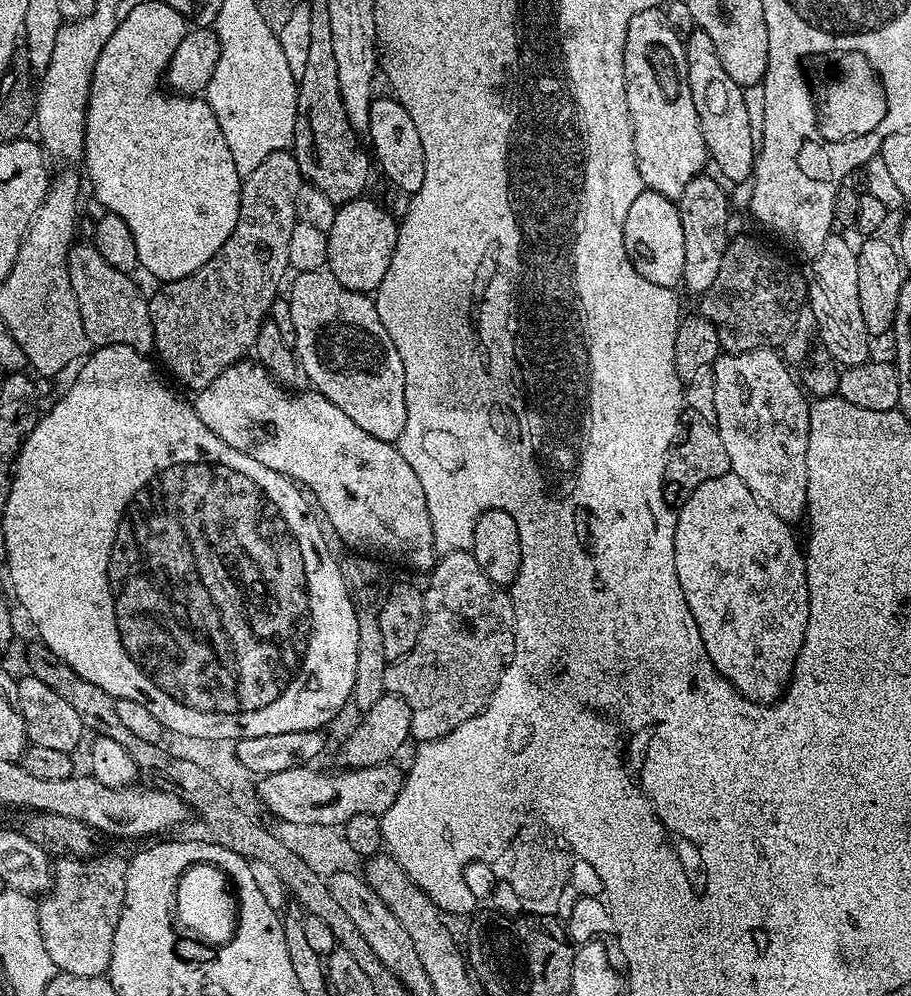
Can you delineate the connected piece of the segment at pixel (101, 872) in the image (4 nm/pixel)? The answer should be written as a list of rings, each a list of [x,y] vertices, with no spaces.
[[[100,855],[57,859],[52,869],[52,886],[39,897],[36,905],[38,926],[42,930],[42,942],[50,954],[50,962],[54,962],[56,969],[66,974],[102,976],[110,966],[114,950],[114,930],[118,930],[118,918],[124,905],[128,865],[125,857]]]

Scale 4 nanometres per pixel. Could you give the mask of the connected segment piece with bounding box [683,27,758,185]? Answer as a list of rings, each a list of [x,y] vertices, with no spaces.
[[[693,27],[690,38],[683,41],[690,98],[694,98],[694,110],[698,110],[698,122],[711,167],[716,167],[715,171],[729,185],[740,184],[743,180],[745,183],[756,167],[758,150],[750,130],[744,89],[734,82],[734,78],[730,78],[730,74],[726,74],[722,58],[718,58],[718,50],[714,47],[714,42],[710,42],[710,34]]]

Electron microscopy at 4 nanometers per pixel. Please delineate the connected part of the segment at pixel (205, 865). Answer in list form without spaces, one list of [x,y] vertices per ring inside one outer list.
[[[192,860],[192,864],[184,864],[184,868],[176,872],[172,890],[174,888],[178,890],[184,924],[172,924],[168,920],[168,932],[172,932],[172,957],[192,968],[220,960],[224,948],[236,944],[240,924],[244,924],[244,904],[236,876],[232,876],[228,868],[216,864],[216,860]]]

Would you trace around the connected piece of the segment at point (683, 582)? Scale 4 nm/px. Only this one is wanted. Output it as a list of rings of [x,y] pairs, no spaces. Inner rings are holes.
[[[728,472],[722,478],[710,478],[686,498],[684,504],[679,505],[676,512],[676,533],[674,534],[674,566],[678,574],[678,582],[682,586],[682,594],[686,594],[686,606],[690,606],[690,614],[694,614],[694,622],[698,622],[698,634],[702,634],[702,646],[706,646],[706,654],[710,662],[732,683],[736,691],[743,694],[747,700],[755,704],[775,704],[784,694],[788,682],[792,678],[792,671],[796,665],[798,654],[806,638],[806,622],[808,621],[808,579],[804,565],[805,553],[802,544],[796,541],[793,529],[774,510],[770,510],[756,497],[734,473]]]

